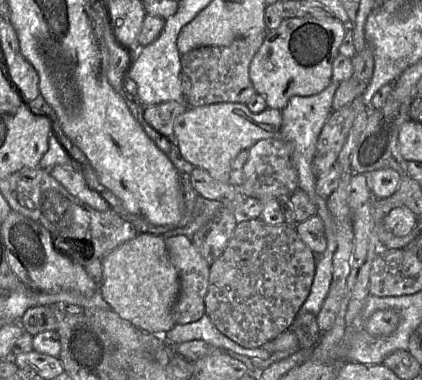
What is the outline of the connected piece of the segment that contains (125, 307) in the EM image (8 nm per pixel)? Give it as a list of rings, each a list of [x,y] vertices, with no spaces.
[[[138,233],[122,243],[102,259],[103,278],[99,289],[103,299],[122,319],[136,328],[163,335],[174,326],[173,307],[179,295],[179,273],[170,260],[165,238],[162,235]]]

